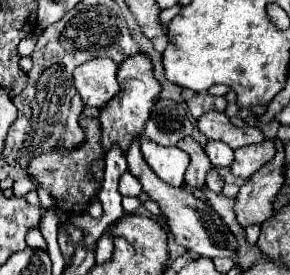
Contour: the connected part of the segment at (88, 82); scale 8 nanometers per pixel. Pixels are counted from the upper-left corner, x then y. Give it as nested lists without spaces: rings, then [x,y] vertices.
[[[94,58],[74,70],[74,86],[86,106],[102,108],[118,94],[118,66],[108,58]]]

